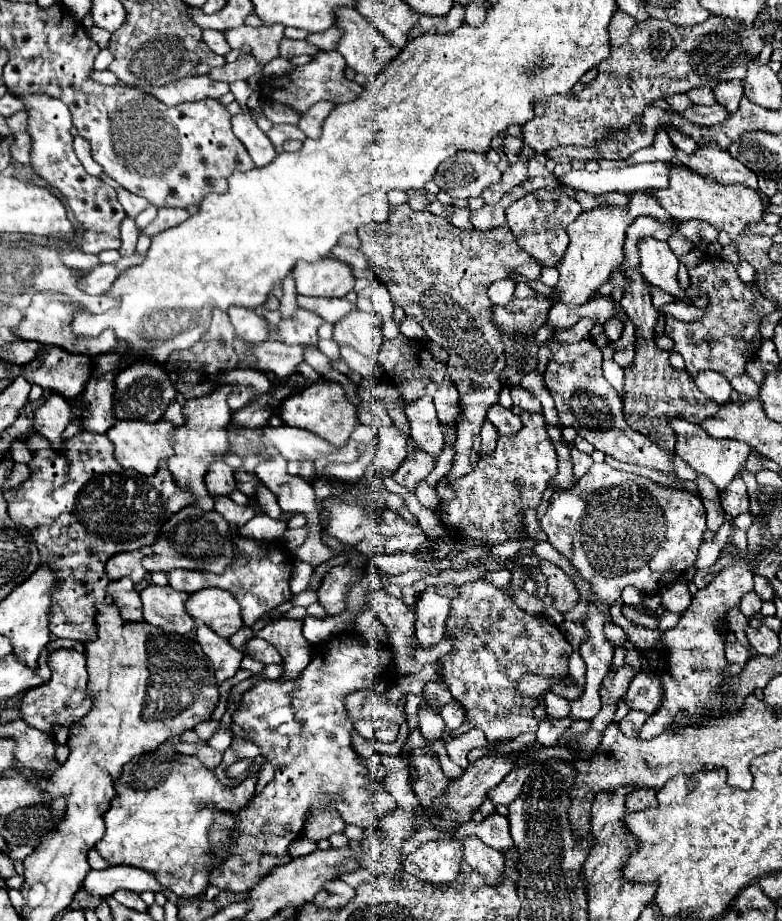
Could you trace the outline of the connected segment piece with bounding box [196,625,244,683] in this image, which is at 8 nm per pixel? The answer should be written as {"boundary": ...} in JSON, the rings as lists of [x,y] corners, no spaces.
{"boundary":[[[200,625],[196,629],[196,637],[198,637],[198,643],[202,645],[202,651],[214,663],[218,683],[222,683],[228,677],[234,677],[234,673],[240,667],[240,661],[242,661],[244,653],[240,653],[238,649],[234,649],[226,639],[222,639],[220,635],[216,635],[206,625]]]}

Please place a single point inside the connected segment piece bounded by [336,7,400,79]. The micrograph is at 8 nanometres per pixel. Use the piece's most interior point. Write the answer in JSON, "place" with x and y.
{"place":[365,50]}

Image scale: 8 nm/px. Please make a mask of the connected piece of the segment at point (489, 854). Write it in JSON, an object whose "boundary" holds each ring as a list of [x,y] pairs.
{"boundary":[[[462,837],[462,851],[464,851],[464,861],[486,875],[488,883],[498,881],[498,877],[504,873],[504,857],[500,851],[488,847],[482,843],[478,837]]]}

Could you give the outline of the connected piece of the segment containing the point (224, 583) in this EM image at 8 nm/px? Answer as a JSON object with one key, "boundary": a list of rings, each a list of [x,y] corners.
{"boundary":[[[240,539],[238,547],[240,547],[240,553],[236,553],[234,563],[222,575],[174,569],[172,573],[168,573],[168,579],[170,579],[170,585],[176,591],[186,591],[190,595],[194,591],[200,591],[200,589],[206,589],[206,587],[218,587],[218,589],[224,589],[224,591],[232,593],[236,597],[236,601],[240,603],[240,607],[242,607],[244,625],[252,627],[264,613],[268,613],[274,607],[278,607],[280,603],[292,599],[290,579],[292,579],[294,561],[292,561],[292,557],[288,557],[290,553],[286,551],[282,541]]]}

